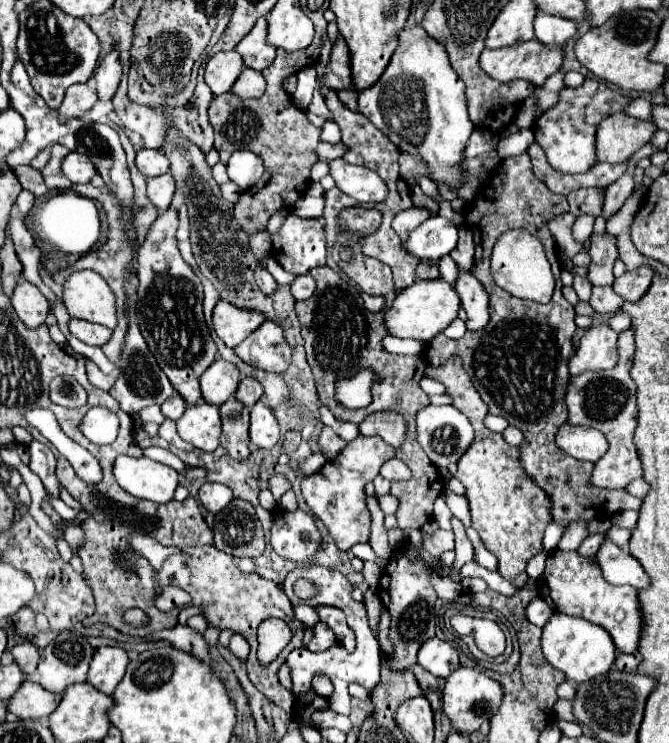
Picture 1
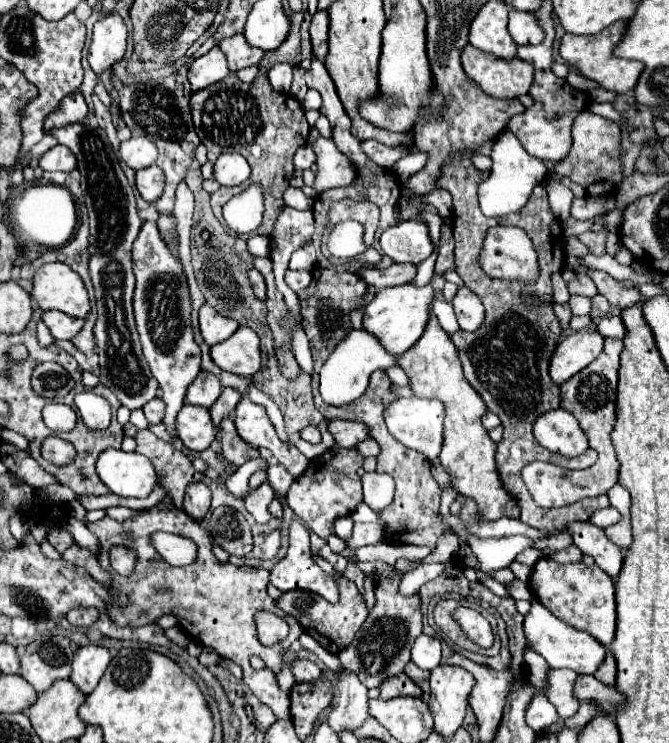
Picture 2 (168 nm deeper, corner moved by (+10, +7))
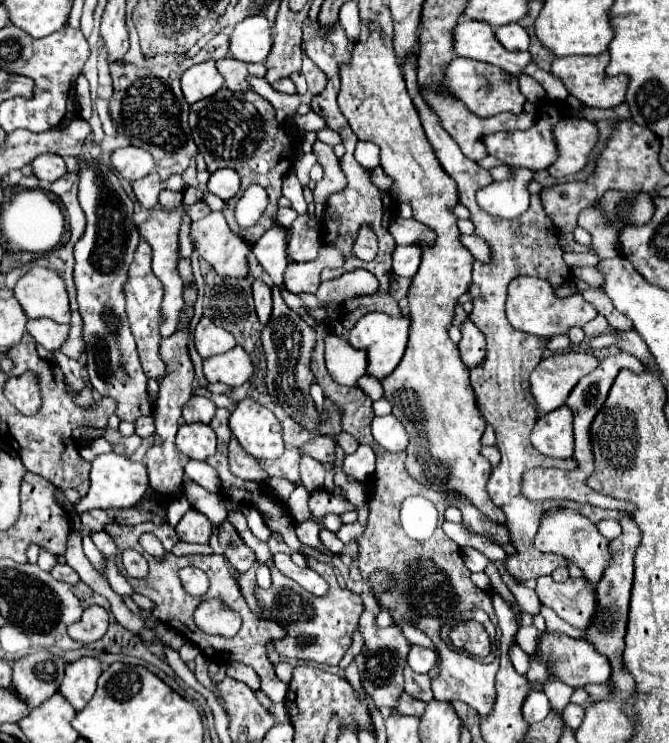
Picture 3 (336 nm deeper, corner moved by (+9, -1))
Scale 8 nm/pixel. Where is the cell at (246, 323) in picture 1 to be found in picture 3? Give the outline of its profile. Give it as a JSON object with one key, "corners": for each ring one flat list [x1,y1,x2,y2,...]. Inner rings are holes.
{"corners":[[203,316,199,320,193,338,195,338,195,348,201,354,201,358,209,358,213,354,223,354,237,344,235,336,231,336,227,330,215,326,207,316]]}

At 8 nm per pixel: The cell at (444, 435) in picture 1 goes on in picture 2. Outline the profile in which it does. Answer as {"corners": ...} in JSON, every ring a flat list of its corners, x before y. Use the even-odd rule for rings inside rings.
{"corners":[[414,396,400,398,384,410,384,422,388,426,388,432,404,446,422,450,422,454,426,454,426,458,430,458,430,460,438,458,440,448,442,448,442,418,444,418,442,402,414,398]]}

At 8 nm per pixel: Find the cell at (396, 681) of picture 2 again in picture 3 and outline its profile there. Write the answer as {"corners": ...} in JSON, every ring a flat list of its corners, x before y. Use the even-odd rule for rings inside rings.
{"corners":[[401,694,399,696,399,702,397,702,397,708,395,708,399,714,405,714,405,716,421,716,423,710,425,710,425,702,421,700,415,700,411,698,409,694]]}

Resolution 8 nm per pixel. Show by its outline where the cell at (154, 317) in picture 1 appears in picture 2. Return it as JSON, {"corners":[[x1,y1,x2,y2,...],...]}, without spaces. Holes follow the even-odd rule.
{"corners":[[144,222,134,248,134,316,140,334,140,342,144,348,144,356,152,376,158,380,162,390,162,400,166,404,166,414,162,424,166,426,172,440,178,440,176,434,176,414,184,406,184,396,188,384,200,372,200,348,194,342,192,326,190,326,190,298,188,284,180,262,170,256,168,246,160,238,156,222]]}

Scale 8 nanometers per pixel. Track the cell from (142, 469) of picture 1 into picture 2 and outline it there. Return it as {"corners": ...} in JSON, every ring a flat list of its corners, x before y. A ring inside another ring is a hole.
{"corners":[[104,450,96,462,96,474,118,496,146,498,156,486,152,462,136,452]]}

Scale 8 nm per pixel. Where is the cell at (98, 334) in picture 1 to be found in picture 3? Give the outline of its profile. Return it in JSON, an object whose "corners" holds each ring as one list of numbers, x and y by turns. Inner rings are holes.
{"corners":[[47,318,39,320,29,320,27,322,27,332,47,350,59,350,63,342,69,336,69,326,67,324,57,324]]}

